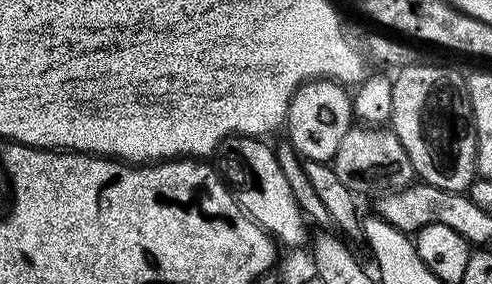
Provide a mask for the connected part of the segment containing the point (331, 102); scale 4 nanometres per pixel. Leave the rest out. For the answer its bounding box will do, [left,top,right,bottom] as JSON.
[287,80,355,161]

